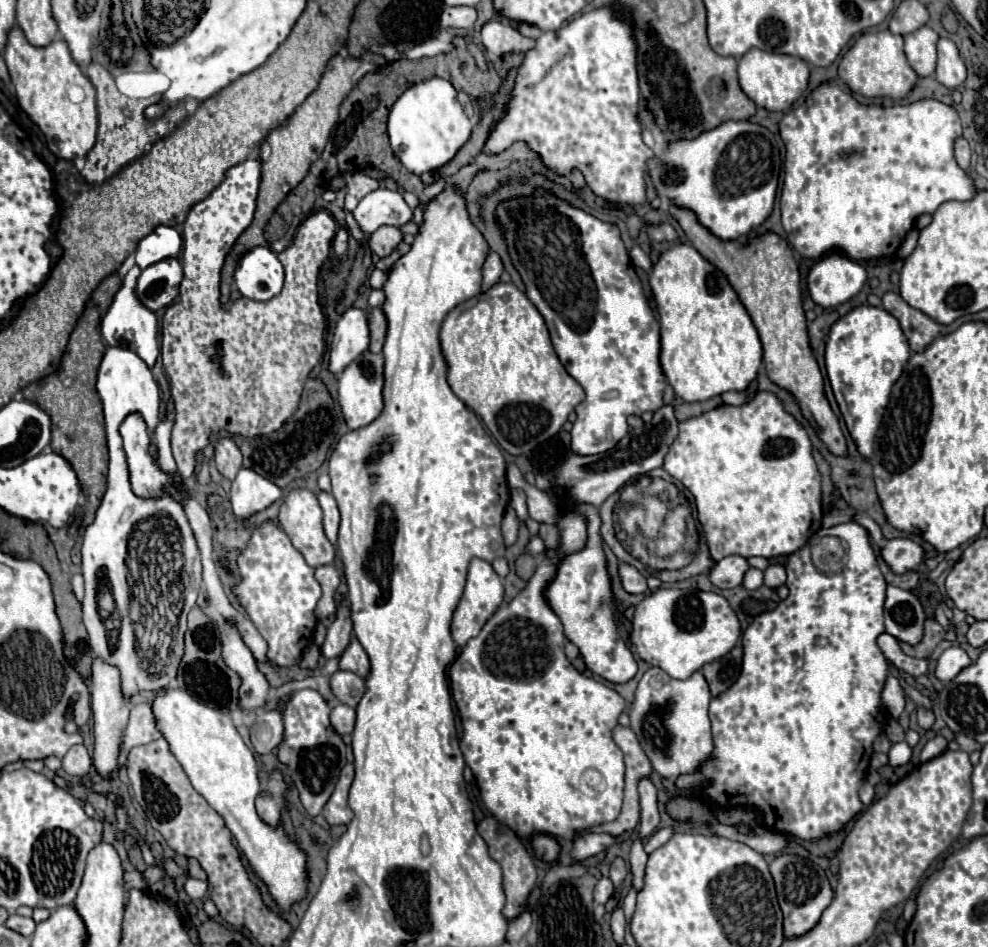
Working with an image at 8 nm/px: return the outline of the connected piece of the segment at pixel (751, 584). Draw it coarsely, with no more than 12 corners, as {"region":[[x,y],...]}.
{"region":[[749,568],[743,586],[757,590],[763,586],[763,570]]}

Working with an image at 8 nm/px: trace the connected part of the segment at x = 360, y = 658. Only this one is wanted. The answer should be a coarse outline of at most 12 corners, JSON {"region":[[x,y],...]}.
{"region":[[357,640],[341,654],[339,670],[361,678],[369,674],[369,658]]}

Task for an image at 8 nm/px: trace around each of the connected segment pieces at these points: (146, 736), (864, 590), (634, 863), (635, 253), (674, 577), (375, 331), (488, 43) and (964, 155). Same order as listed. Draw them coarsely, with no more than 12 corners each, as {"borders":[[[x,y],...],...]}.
{"borders":[[[149,704],[131,708],[123,752],[161,738]],[[857,522],[743,632],[677,790],[817,842],[865,810],[889,672]],[[635,840],[631,846],[633,886],[643,888],[643,874],[647,854],[643,842]],[[635,245],[629,255],[635,267],[644,270],[653,264],[648,254]],[[700,536],[699,554],[689,566],[655,574],[663,582],[677,582],[713,568],[706,540]],[[381,308],[369,310],[369,350],[379,354],[387,320]],[[499,20],[483,24],[481,42],[489,58],[527,52],[535,40]],[[965,138],[955,142],[955,158],[963,170],[969,170],[971,150]]]}

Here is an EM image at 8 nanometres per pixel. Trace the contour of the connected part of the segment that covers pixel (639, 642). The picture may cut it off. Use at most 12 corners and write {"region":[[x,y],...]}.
{"region":[[661,588],[635,608],[641,660],[685,680],[741,636],[729,602]]}

